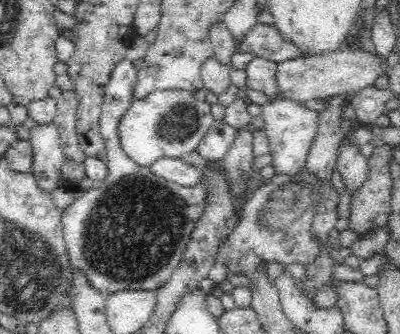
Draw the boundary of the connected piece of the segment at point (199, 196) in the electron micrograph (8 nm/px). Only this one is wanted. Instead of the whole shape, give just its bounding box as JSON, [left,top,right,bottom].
[60,58,230,298]

